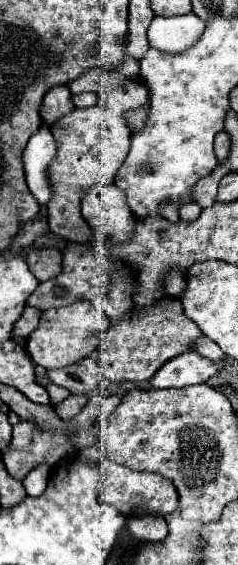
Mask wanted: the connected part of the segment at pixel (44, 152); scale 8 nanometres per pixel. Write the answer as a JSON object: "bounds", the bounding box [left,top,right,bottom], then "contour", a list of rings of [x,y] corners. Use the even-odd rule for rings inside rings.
{"bounds":[24,125,56,205],"contour":[[[42,125],[36,135],[30,137],[24,153],[24,175],[26,183],[32,191],[32,195],[38,199],[40,205],[46,205],[50,201],[50,185],[48,185],[48,165],[56,155],[56,145],[50,129]]]}

